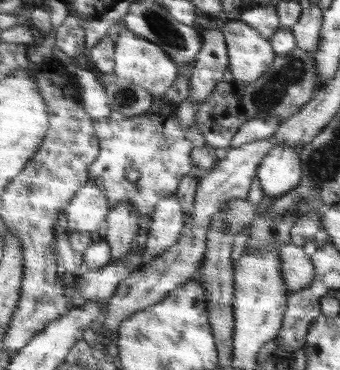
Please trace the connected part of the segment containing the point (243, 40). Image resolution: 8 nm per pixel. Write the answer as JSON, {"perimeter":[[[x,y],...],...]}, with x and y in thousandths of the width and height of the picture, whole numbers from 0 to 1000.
{"perimeter":[[[688,43],[650,84],[668,119],[674,186],[685,216],[744,224],[800,178],[815,146],[791,105],[776,103],[750,76]]]}

